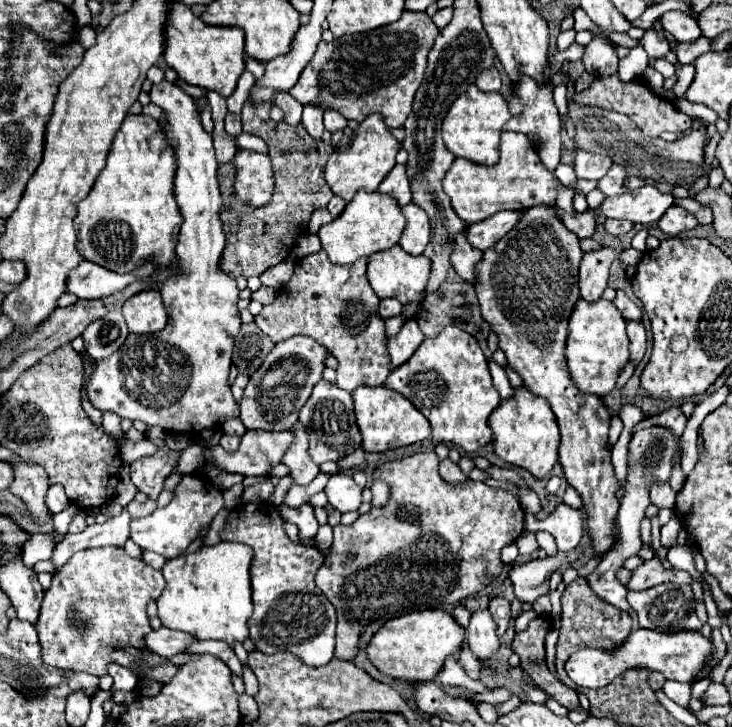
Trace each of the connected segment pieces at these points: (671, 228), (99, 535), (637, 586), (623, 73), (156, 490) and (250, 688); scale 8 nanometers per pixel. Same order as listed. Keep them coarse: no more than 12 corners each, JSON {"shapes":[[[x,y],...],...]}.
{"shapes":[[[676,206],[658,222],[664,234],[692,229],[696,218]],[[130,516],[92,524],[66,534],[56,544],[52,562],[62,568],[78,550],[96,546],[124,548]],[[652,558],[632,570],[628,590],[648,590],[662,582],[692,584],[684,570],[664,568]],[[642,46],[630,50],[620,60],[618,76],[622,82],[638,78],[650,60]],[[158,452],[130,464],[134,486],[150,500],[164,490],[180,452]],[[244,668],[244,686],[248,696],[256,696],[258,680],[250,668]]]}

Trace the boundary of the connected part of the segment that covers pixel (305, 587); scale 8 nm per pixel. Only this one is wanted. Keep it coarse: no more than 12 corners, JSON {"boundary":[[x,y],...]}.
{"boundary":[[272,504],[236,506],[220,538],[254,550],[256,650],[334,656],[320,550],[294,544]]}

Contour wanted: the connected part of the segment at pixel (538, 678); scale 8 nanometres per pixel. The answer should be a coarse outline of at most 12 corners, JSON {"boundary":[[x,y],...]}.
{"boundary":[[534,618],[510,644],[522,670],[568,710],[578,694],[554,678],[544,660],[550,624]]}

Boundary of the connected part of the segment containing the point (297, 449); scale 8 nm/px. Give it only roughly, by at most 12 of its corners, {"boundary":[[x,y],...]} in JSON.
{"boundary":[[300,422],[282,464],[294,484],[312,482],[320,468],[310,460],[308,436]]}

